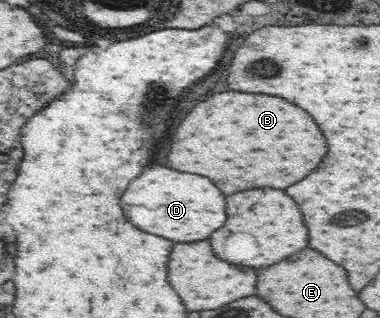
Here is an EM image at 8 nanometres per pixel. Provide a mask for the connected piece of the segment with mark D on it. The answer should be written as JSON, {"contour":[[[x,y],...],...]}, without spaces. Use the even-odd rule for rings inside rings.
{"contour":[[[165,166],[143,168],[133,180],[129,180],[119,198],[119,206],[127,222],[143,232],[167,238],[171,242],[203,240],[209,232],[213,232],[213,228],[221,226],[221,220],[225,220],[223,194],[213,188],[211,180],[205,180],[205,176],[169,170]]]}

